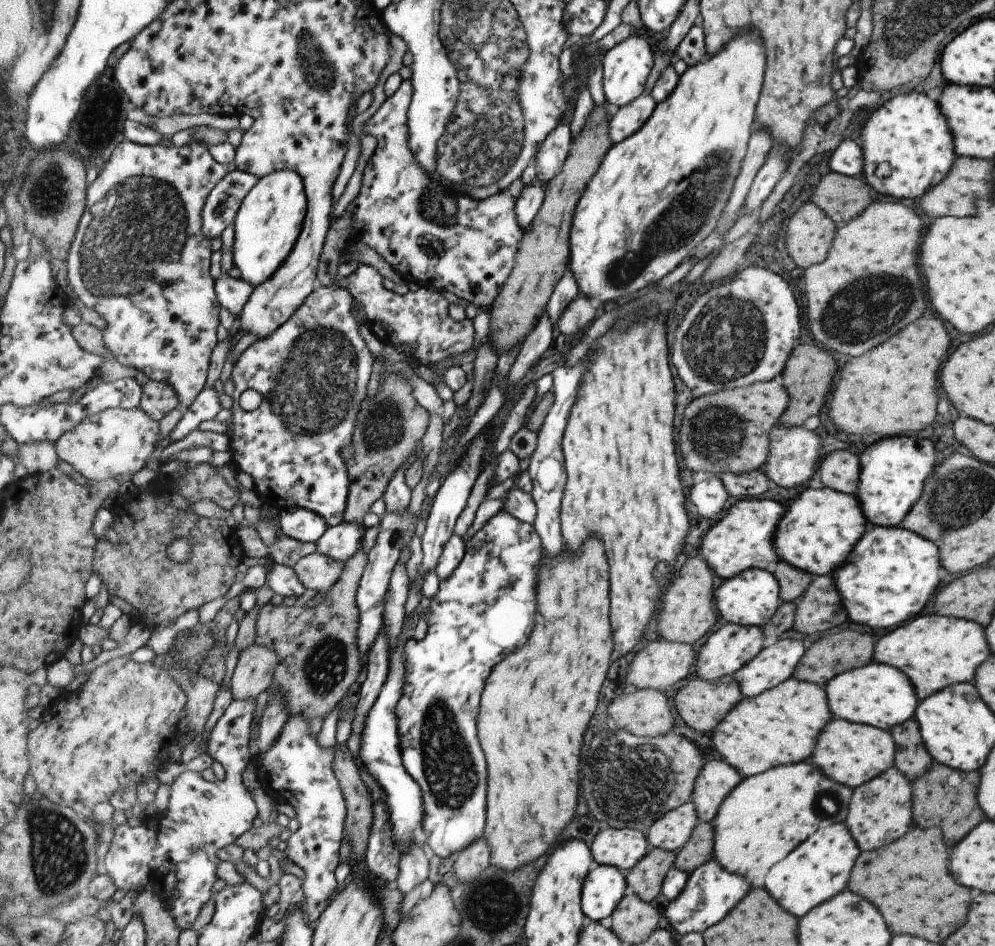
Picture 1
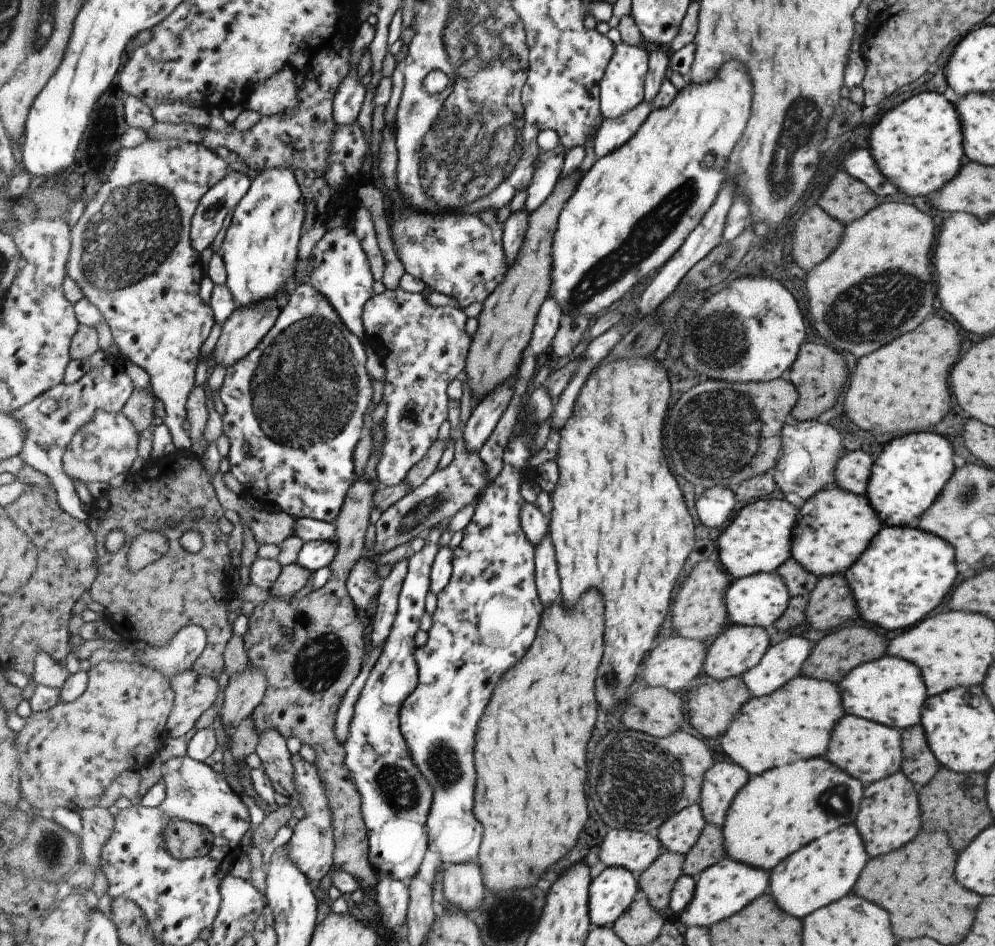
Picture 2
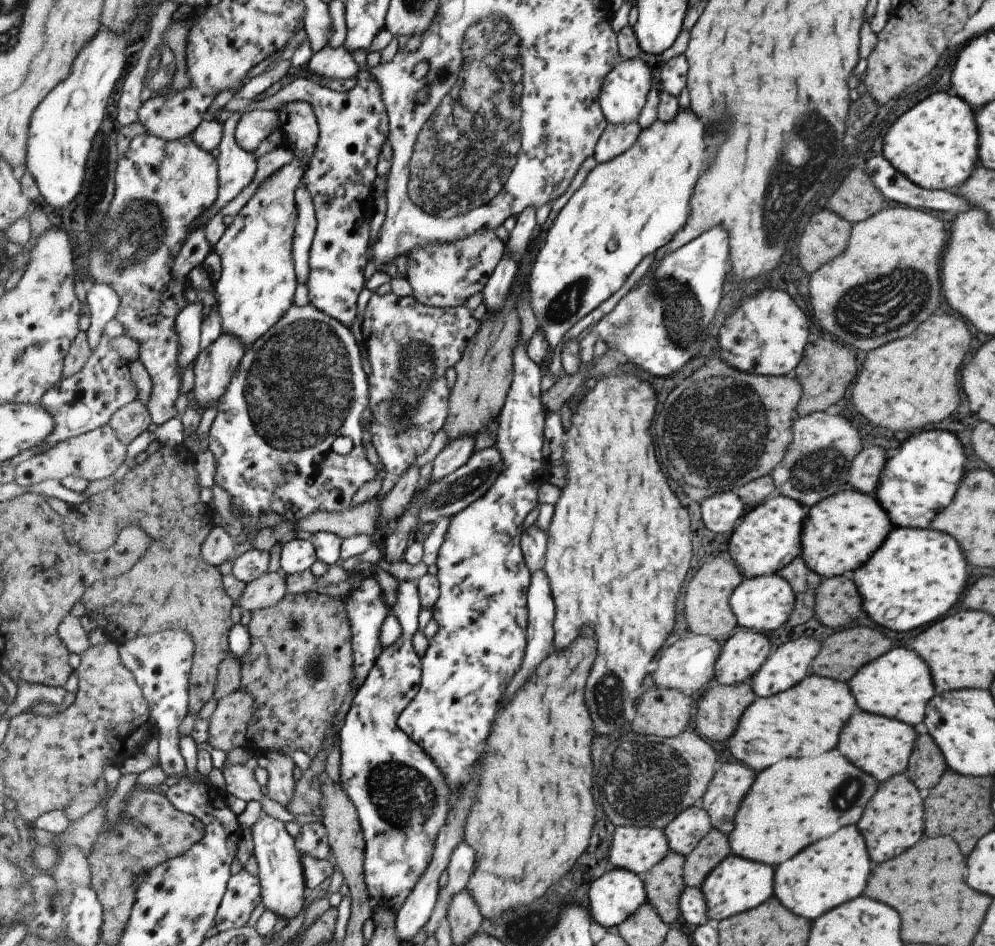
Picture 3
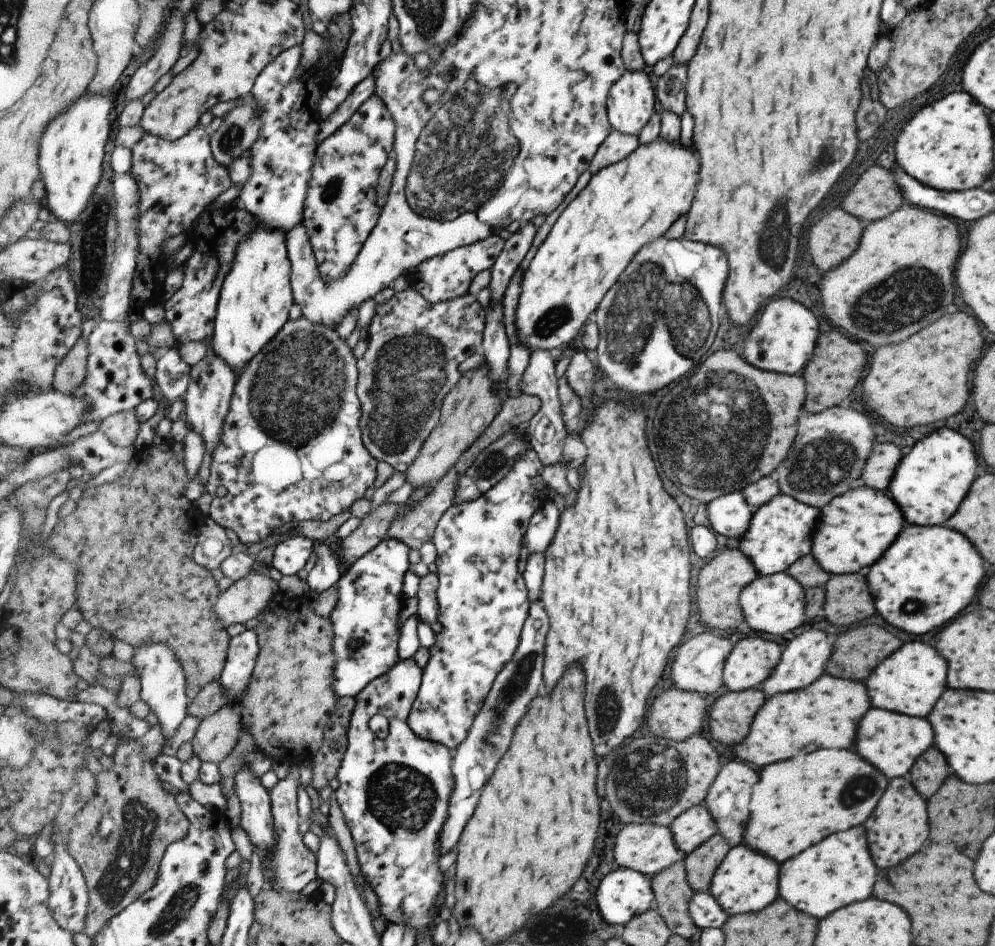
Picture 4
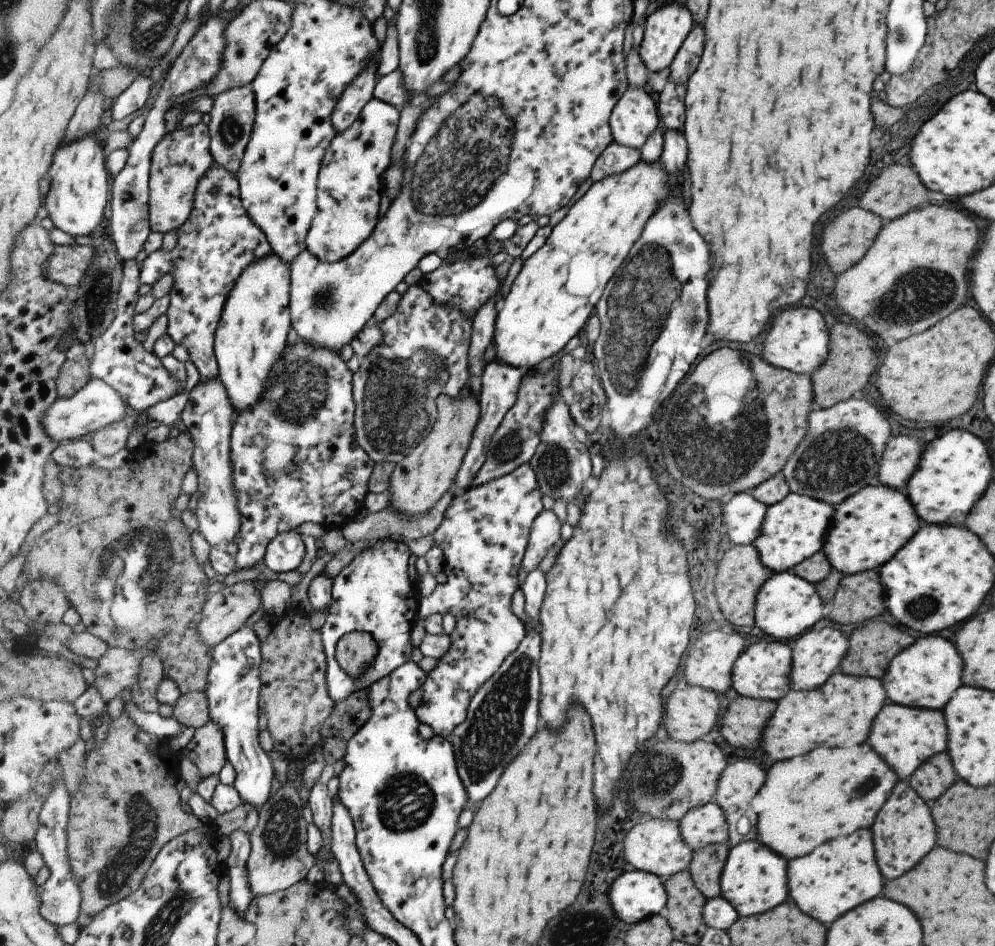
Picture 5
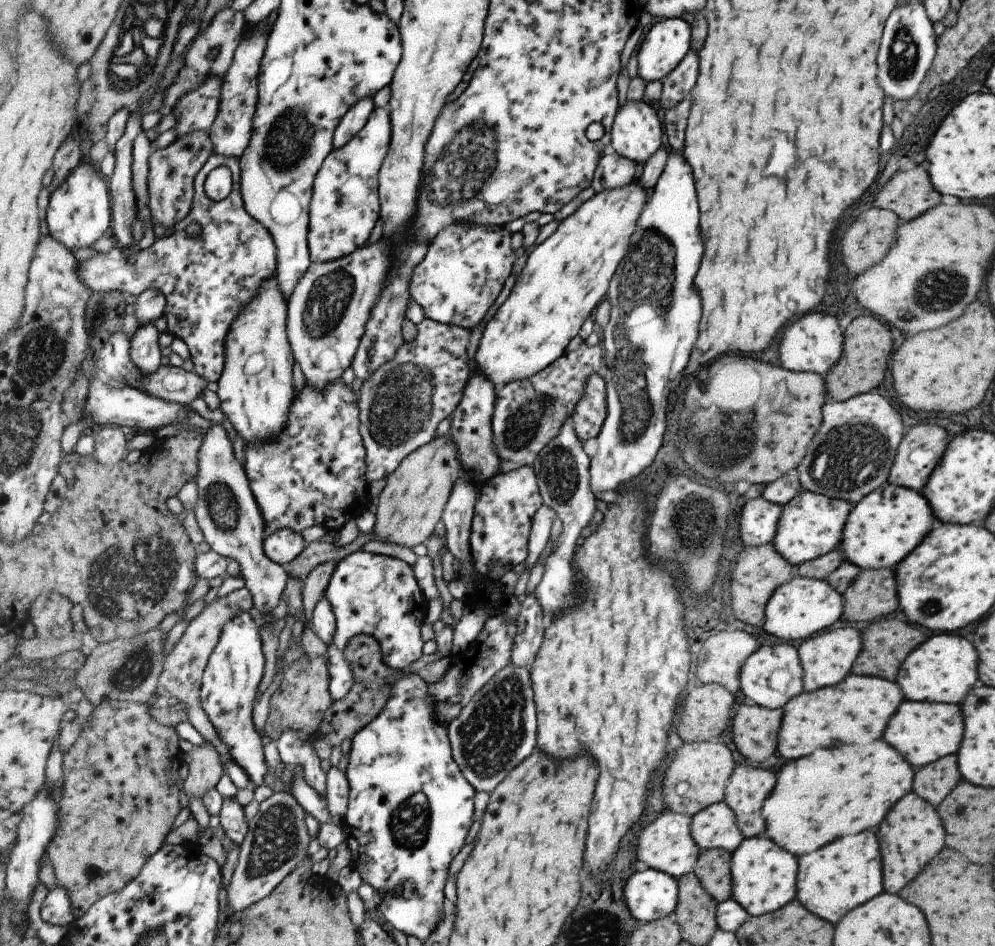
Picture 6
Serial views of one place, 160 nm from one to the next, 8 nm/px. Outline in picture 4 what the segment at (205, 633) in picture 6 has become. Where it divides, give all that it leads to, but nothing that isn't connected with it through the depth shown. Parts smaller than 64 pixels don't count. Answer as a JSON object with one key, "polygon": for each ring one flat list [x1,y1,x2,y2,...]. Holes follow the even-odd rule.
{"polygon":[[253,571,219,595,215,610,228,625,236,622,244,625,247,620,257,618,279,592,279,582]]}

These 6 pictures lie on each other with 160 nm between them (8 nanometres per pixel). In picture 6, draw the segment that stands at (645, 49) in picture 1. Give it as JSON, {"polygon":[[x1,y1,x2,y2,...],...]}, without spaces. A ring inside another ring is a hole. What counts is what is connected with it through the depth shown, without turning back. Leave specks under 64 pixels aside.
{"polygon":[[627,100,616,114,610,149,642,167,659,148,663,148,663,124,657,110,645,100]]}

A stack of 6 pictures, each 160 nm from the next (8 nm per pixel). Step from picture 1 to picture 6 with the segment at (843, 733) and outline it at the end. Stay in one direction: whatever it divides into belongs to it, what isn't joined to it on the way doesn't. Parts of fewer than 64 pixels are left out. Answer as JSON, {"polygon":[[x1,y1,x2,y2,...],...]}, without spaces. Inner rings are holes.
{"polygon":[[903,699,896,708,895,714,887,720,881,738,891,748,895,748,913,770,956,753,963,732,962,714,958,705]]}

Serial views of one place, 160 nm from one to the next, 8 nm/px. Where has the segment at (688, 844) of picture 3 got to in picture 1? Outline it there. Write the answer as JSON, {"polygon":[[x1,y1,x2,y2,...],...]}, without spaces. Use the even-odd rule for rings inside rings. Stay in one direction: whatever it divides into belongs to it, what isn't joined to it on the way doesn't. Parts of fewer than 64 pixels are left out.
{"polygon":[[693,800,671,809,655,821,646,837,651,846,679,852,701,822]]}

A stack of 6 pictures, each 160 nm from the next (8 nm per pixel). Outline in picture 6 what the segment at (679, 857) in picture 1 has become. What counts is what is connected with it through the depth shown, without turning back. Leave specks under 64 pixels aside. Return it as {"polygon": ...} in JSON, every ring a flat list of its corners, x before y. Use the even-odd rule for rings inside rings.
{"polygon":[[709,849,700,854,694,870,707,892,717,901,727,900,733,892,730,879,731,852,723,849]]}

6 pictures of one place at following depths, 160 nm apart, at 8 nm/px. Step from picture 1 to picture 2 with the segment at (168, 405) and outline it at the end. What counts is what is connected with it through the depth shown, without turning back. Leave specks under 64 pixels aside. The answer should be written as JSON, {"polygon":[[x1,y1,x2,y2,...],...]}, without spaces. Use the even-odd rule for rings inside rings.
{"polygon":[[136,389,127,401,122,413,134,422,136,429,141,433,151,424,158,423,155,408,157,408,156,395,152,395,145,389]]}

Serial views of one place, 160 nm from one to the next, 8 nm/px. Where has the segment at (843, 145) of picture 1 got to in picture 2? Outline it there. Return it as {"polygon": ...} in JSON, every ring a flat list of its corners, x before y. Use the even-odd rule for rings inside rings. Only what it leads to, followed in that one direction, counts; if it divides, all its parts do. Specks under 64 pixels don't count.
{"polygon":[[867,149,849,151,841,162,841,168,849,176,863,182,876,196,893,196,897,192,895,187,876,169]]}

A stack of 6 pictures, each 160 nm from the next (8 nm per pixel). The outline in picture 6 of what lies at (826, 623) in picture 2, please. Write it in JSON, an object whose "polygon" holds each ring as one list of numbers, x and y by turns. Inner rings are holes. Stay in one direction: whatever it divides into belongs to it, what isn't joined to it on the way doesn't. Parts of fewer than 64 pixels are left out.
{"polygon":[[861,569,841,596,841,620,870,622,888,618,898,606,893,569]]}

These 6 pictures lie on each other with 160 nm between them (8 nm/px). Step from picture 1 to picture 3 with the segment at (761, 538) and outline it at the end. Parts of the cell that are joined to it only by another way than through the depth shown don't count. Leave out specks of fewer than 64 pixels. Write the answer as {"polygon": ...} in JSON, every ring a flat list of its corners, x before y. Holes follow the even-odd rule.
{"polygon":[[775,493,745,511,721,550,728,554,745,579,778,573,793,558,800,556,799,535,806,511,805,506,792,498]]}

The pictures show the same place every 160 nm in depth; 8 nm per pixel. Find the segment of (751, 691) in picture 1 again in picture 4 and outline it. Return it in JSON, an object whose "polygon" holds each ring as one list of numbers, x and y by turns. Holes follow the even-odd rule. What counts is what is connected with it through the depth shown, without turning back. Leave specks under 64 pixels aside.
{"polygon":[[805,628,801,634,794,636,784,644,781,660,775,665,773,672,766,678,765,682,757,686,757,689,763,691,766,696,773,696,777,693,805,688,823,672,831,652,831,640,832,638,825,632]]}

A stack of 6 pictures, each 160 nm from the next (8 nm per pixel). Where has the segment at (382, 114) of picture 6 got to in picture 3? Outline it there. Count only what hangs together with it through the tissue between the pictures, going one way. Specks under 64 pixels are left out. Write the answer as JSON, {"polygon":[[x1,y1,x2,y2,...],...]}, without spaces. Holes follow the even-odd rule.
{"polygon":[[359,49,352,52,360,64,358,83,349,92,331,90,311,78,295,79,286,87,261,101,232,97,222,110,245,114,251,110,274,111,285,102,299,100,311,104,320,124,320,141,303,181,314,198,318,216,318,229,310,248,310,277,306,282,309,302,319,310,339,319,350,327,357,320,357,300,366,288,365,266,369,262,371,220,375,212,373,184,377,174,377,162,381,148,390,136,390,114,383,98,380,82,367,66,367,52]]}

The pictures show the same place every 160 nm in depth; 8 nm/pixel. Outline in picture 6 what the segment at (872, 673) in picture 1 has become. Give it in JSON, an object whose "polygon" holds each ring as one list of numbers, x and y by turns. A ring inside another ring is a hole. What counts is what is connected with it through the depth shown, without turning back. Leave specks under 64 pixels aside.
{"polygon":[[936,633,927,637,907,656,895,677,906,701,927,701,928,703,949,703,958,705,959,701,978,683,975,680,977,655,972,642,957,634]]}

